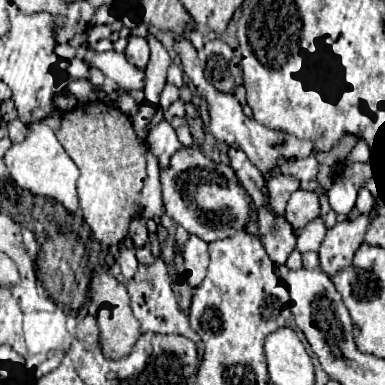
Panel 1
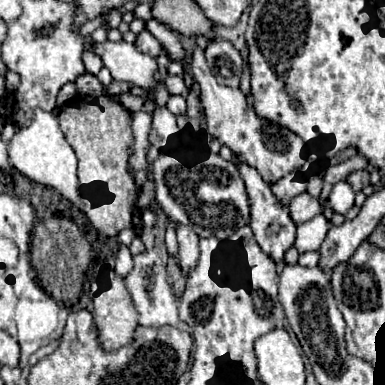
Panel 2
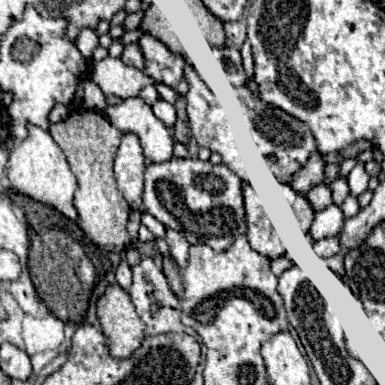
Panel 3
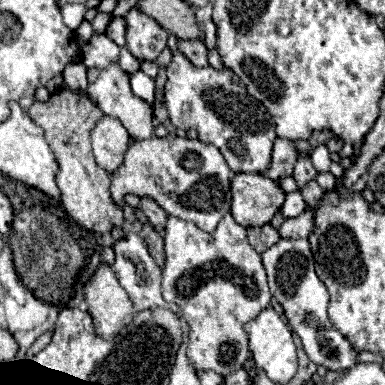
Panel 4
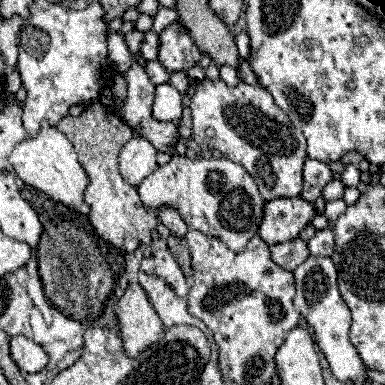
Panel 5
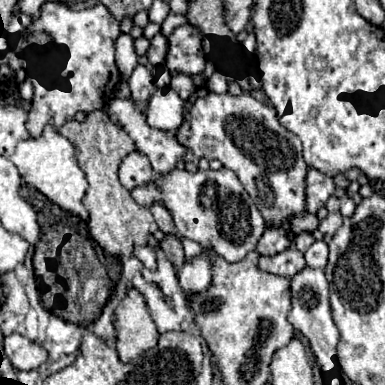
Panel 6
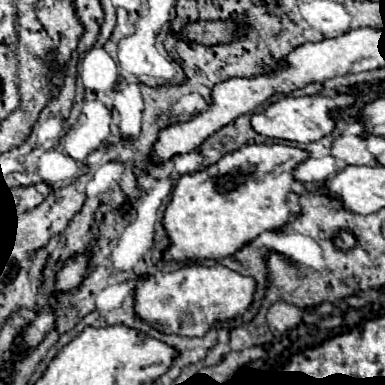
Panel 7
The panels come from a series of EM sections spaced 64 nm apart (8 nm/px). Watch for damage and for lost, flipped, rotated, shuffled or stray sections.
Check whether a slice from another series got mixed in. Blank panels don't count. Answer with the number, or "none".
7

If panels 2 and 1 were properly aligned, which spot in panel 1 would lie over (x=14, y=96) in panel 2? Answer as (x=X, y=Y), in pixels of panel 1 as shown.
(x=11, y=109)

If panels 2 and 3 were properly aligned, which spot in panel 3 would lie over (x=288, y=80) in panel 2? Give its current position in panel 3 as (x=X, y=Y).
(x=291, y=74)

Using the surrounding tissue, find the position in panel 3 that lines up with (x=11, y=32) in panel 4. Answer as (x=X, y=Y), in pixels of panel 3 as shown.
(x=30, y=54)

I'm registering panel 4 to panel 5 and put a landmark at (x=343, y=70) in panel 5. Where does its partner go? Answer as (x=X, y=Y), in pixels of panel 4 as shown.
(x=314, y=49)

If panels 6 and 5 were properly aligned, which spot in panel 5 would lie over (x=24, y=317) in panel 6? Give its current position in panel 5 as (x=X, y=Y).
(x=32, y=316)

